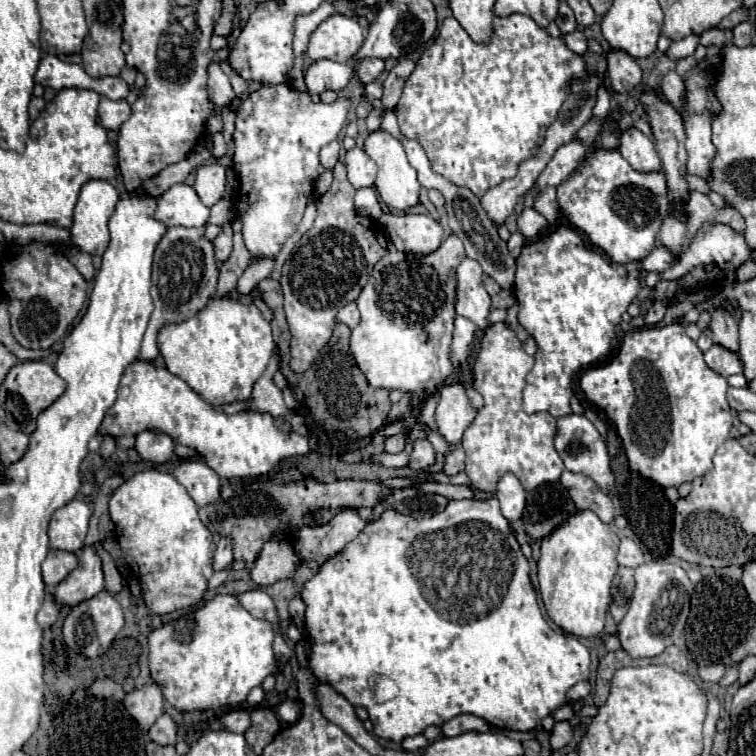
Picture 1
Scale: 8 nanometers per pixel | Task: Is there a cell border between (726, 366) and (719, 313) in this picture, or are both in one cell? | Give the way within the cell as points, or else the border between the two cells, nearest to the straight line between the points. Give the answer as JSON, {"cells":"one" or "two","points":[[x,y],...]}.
{"cells":"two","points":[[714,344],[721,344],[723,345],[723,347],[729,348],[729,351],[739,352]]}

